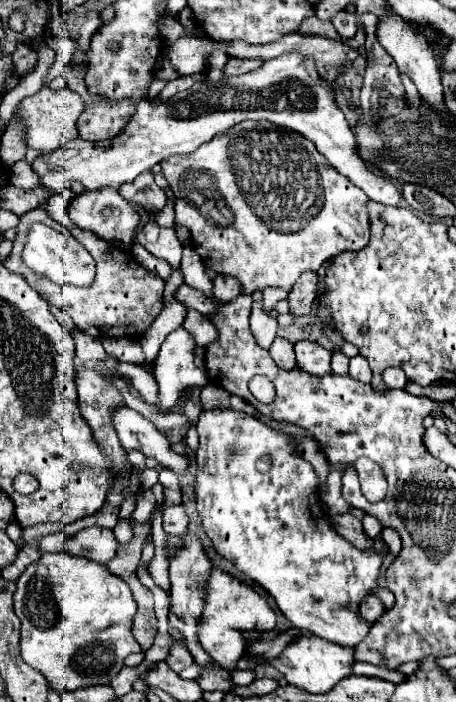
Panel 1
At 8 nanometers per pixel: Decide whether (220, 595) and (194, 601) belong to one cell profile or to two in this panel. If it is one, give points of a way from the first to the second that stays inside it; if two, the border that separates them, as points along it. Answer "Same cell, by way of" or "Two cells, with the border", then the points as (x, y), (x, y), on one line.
Two cells, with the border (201, 615), (207, 603), (207, 586), (209, 578), (211, 578), (210, 573), (213, 568)

